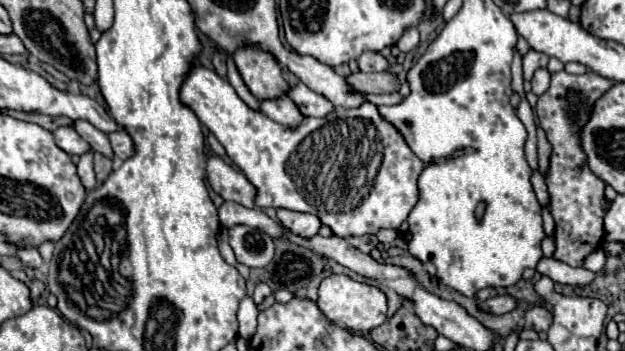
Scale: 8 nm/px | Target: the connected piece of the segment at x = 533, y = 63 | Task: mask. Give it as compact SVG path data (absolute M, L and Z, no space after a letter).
M530 49L526 55L524 55L524 79L530 81L534 71L540 69L540 67L546 67L548 65L548 57L544 53L536 53L534 49Z

